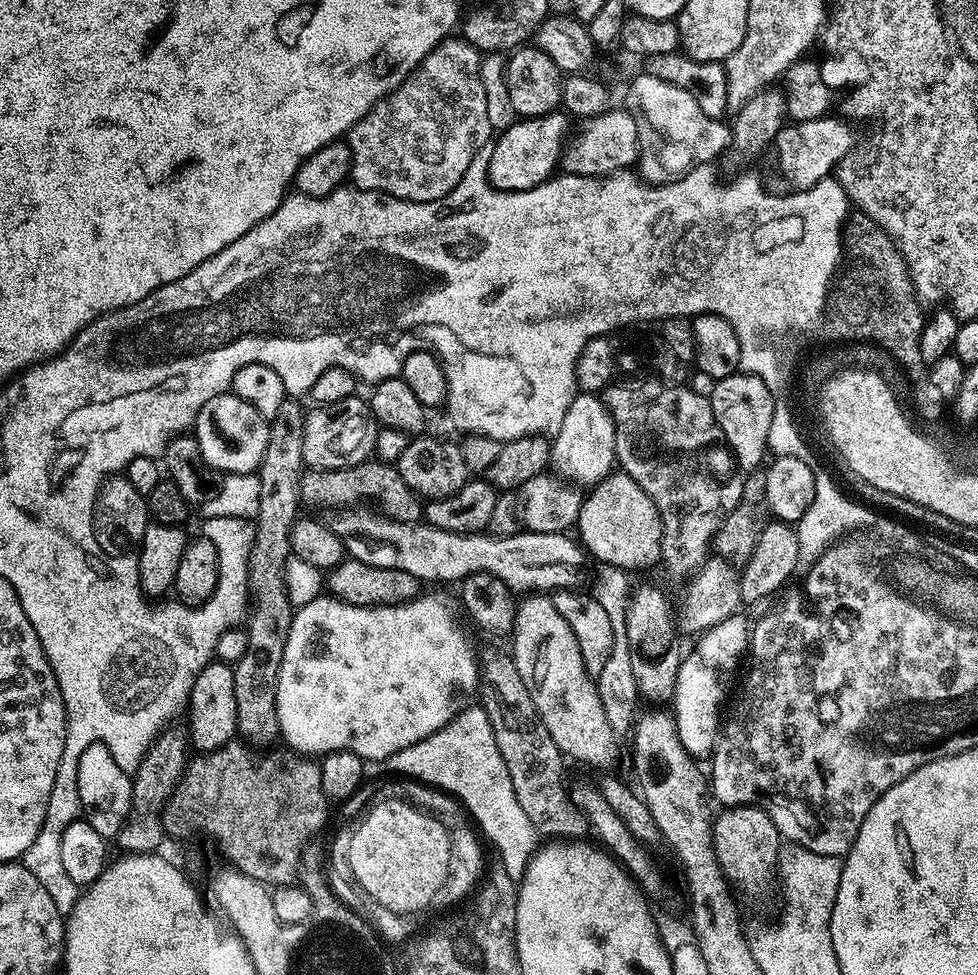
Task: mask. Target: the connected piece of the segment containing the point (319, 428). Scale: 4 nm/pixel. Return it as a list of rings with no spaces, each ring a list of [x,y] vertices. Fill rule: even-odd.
[[[348,396],[337,404],[328,404],[313,412],[311,409],[307,413],[306,434],[302,444],[305,465],[317,472],[325,472],[358,466],[373,459],[380,427],[372,413],[371,403],[367,399],[359,400],[356,396]]]

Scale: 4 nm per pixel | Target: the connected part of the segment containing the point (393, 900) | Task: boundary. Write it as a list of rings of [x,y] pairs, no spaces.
[[[400,798],[385,799],[381,804],[373,803],[367,809],[368,817],[357,826],[356,833],[348,844],[348,868],[352,871],[350,876],[362,891],[387,910],[420,914],[423,908],[429,907],[431,898],[446,878],[450,857],[450,832],[443,820],[436,819],[411,803]]]

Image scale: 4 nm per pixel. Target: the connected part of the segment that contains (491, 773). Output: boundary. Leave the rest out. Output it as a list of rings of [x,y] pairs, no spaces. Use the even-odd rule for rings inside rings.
[[[469,706],[465,708],[459,715],[453,716],[450,723],[442,730],[422,738],[422,742],[414,742],[414,746],[406,746],[406,750],[398,750],[398,754],[390,754],[390,758],[367,761],[366,768],[369,773],[397,772],[395,774],[397,777],[431,785],[448,793],[449,796],[455,797],[466,809],[467,815],[476,819],[475,827],[481,833],[484,831],[496,843],[495,855],[502,862],[504,874],[517,882],[524,879],[524,872],[527,871],[528,864],[531,863],[532,857],[538,851],[538,843],[536,844],[538,833],[530,819],[526,818],[525,811],[518,806],[510,773],[502,758],[502,750],[498,748],[494,730],[490,726],[490,718],[484,713],[483,707]]]

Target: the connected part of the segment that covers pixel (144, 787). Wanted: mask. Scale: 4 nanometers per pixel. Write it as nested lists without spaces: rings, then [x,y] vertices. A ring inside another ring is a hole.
[[[168,726],[148,745],[146,754],[139,763],[139,768],[132,774],[131,806],[127,812],[126,822],[116,837],[116,843],[122,852],[129,855],[149,855],[155,853],[163,840],[166,840],[164,830],[164,810],[169,798],[176,792],[190,759],[189,729],[172,728]]]

